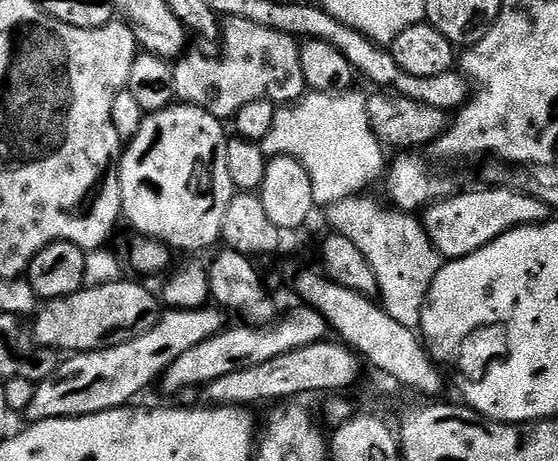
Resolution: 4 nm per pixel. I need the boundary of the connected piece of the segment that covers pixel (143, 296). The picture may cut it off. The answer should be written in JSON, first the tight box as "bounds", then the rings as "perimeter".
{"bounds":[30,280,162,355],"perimeter":[[[108,280],[103,284],[89,285],[68,298],[49,301],[45,305],[48,307],[45,310],[43,307],[35,315],[36,323],[33,321],[30,329],[36,337],[36,343],[49,346],[57,352],[72,350],[68,352],[78,355],[90,350],[105,350],[130,340],[138,340],[160,323],[162,302],[157,295],[156,298],[146,287],[136,282]]]}

